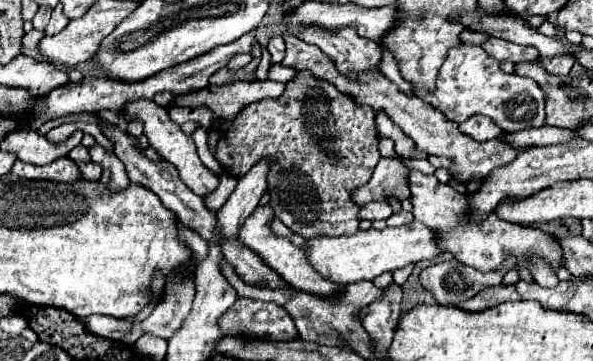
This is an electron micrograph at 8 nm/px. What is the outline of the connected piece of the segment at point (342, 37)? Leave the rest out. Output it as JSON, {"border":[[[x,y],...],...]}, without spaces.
{"border":[[[306,29],[298,33],[298,37],[306,43],[318,45],[336,65],[340,73],[346,77],[356,77],[356,73],[368,73],[368,69],[376,69],[380,73],[382,49],[376,41],[368,41],[360,37],[354,29]]]}

